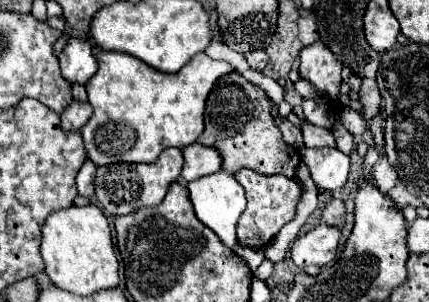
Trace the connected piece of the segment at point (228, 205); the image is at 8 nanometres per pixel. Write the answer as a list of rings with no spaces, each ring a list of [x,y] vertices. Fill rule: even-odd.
[[[220,170],[216,174],[208,174],[208,176],[202,176],[190,182],[188,192],[190,192],[190,200],[194,204],[194,212],[198,220],[206,224],[210,230],[214,230],[228,248],[232,248],[236,244],[236,222],[247,204],[244,198],[244,188],[234,180],[234,176]]]

